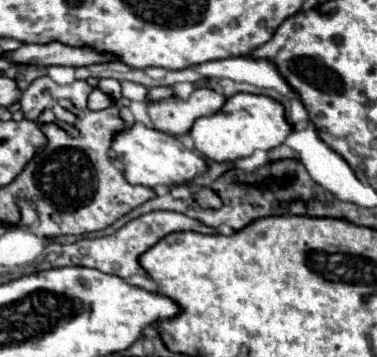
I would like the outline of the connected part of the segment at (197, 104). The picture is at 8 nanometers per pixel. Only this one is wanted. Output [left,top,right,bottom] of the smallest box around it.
[149,89,227,135]

